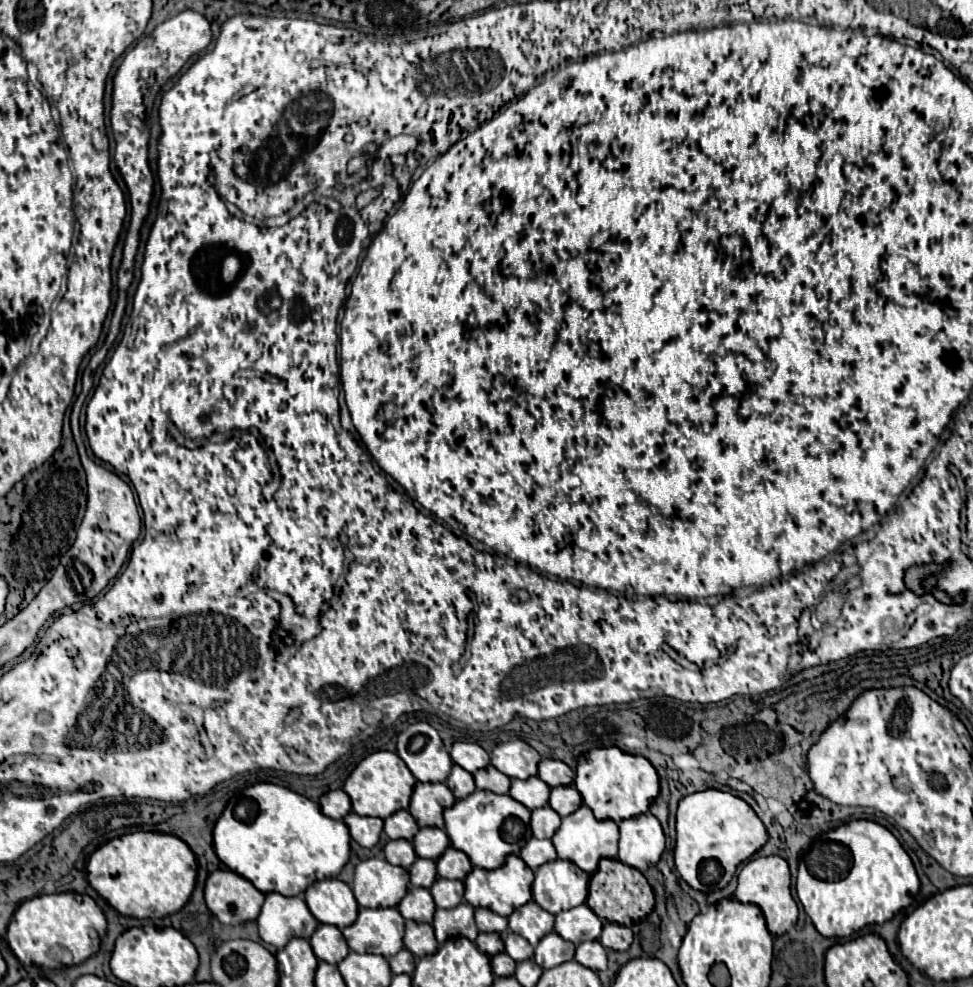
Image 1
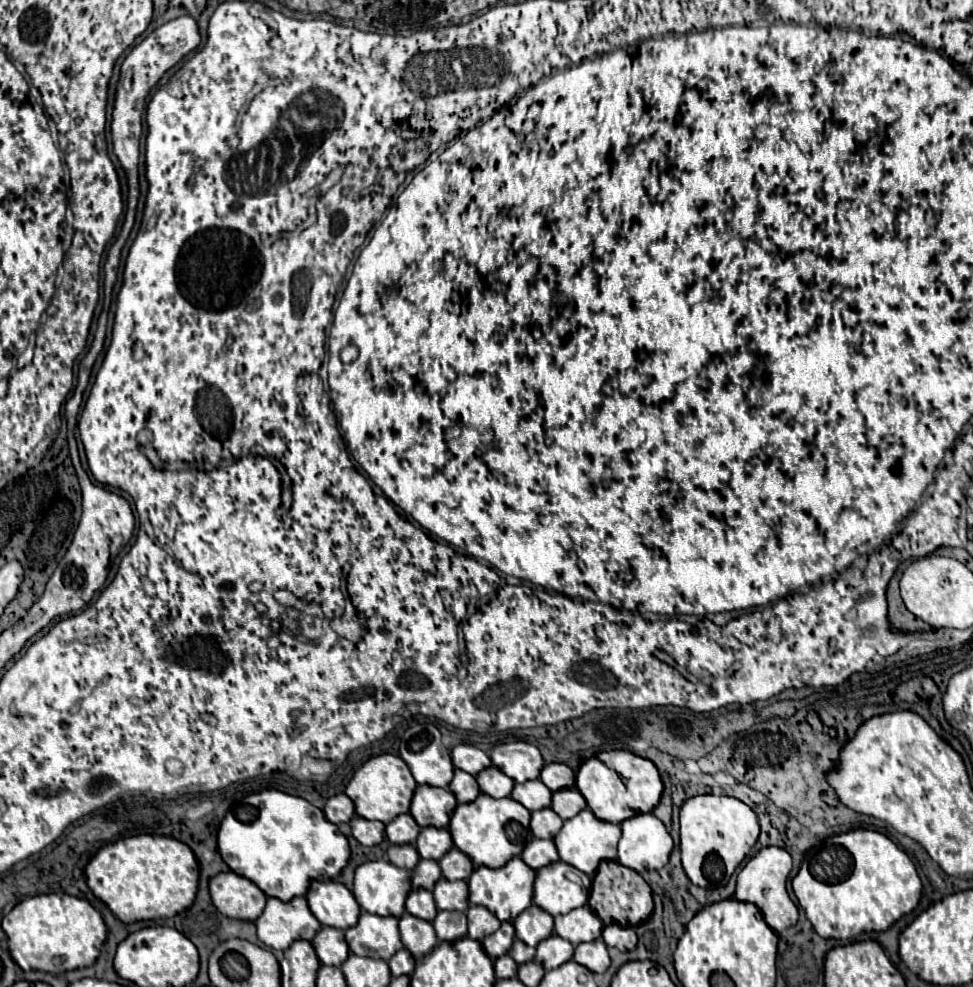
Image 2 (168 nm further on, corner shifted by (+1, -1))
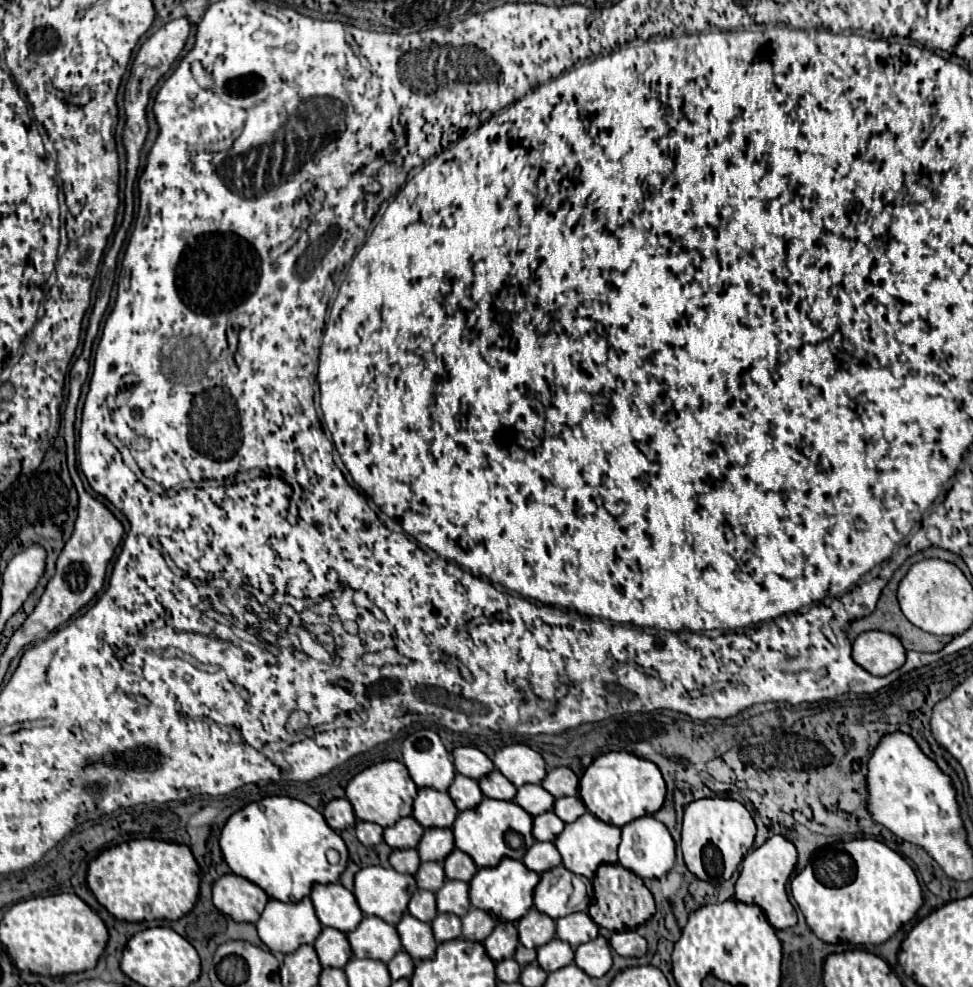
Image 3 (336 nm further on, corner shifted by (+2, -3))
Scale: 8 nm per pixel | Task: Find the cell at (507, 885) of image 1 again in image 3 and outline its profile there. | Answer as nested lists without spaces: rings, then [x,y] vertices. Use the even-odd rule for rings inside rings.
[[[504,859],[504,861],[500,861],[498,867],[478,869],[474,879],[470,881],[470,901],[474,907],[490,913],[494,919],[518,921],[520,917],[524,917],[524,913],[528,913],[528,909],[532,909],[534,887],[538,885],[538,881],[540,881],[540,877],[534,871],[526,869],[526,865],[522,861]]]

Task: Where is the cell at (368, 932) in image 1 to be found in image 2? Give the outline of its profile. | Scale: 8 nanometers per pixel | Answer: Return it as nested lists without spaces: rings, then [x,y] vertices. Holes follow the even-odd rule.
[[[363,911],[359,923],[345,931],[349,951],[359,957],[373,957],[389,961],[399,949],[403,949],[399,937],[399,919],[389,915],[373,915]]]

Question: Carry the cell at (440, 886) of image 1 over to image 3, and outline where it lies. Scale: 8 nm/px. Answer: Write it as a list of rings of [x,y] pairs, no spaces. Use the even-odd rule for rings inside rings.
[[[446,881],[442,889],[436,891],[436,903],[440,913],[454,913],[464,917],[470,909],[468,883],[464,881]]]

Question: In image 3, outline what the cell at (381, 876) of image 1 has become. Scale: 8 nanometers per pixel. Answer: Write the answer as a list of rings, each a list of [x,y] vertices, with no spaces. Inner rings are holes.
[[[378,865],[366,867],[356,873],[354,895],[364,915],[376,915],[386,923],[396,925],[408,909],[408,877]]]

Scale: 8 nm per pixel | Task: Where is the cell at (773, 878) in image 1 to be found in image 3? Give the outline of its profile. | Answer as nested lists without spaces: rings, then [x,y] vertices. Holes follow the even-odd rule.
[[[772,835],[770,839],[764,841],[764,845],[752,849],[744,857],[740,877],[735,883],[734,897],[742,903],[756,903],[758,907],[762,907],[774,929],[792,927],[796,925],[796,911],[788,899],[786,883],[794,867],[796,867],[796,847],[782,835]]]

